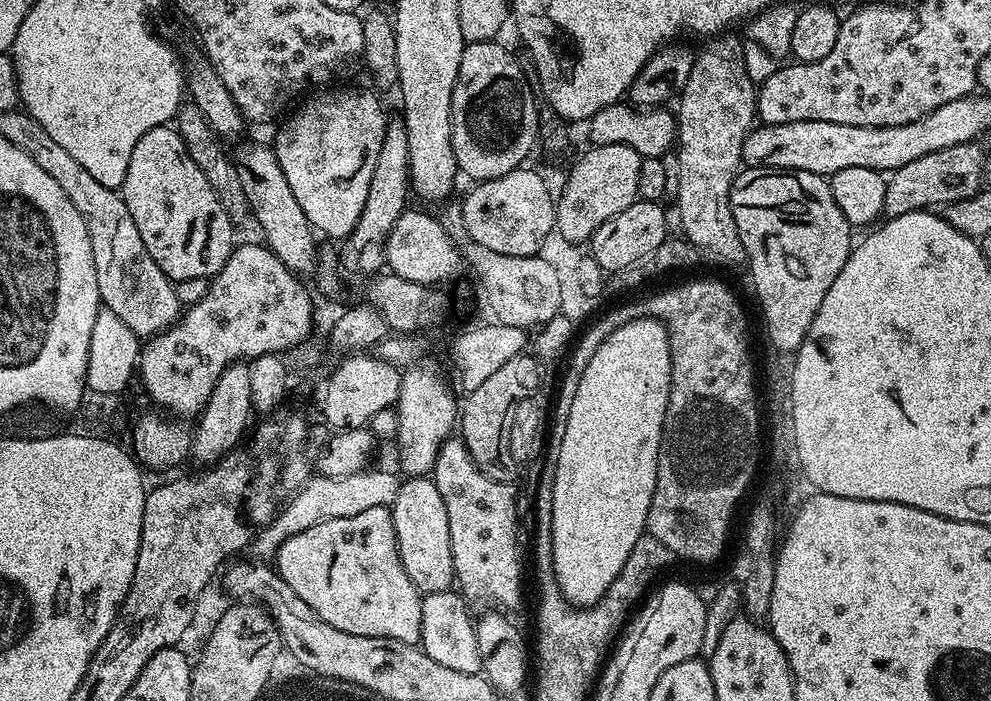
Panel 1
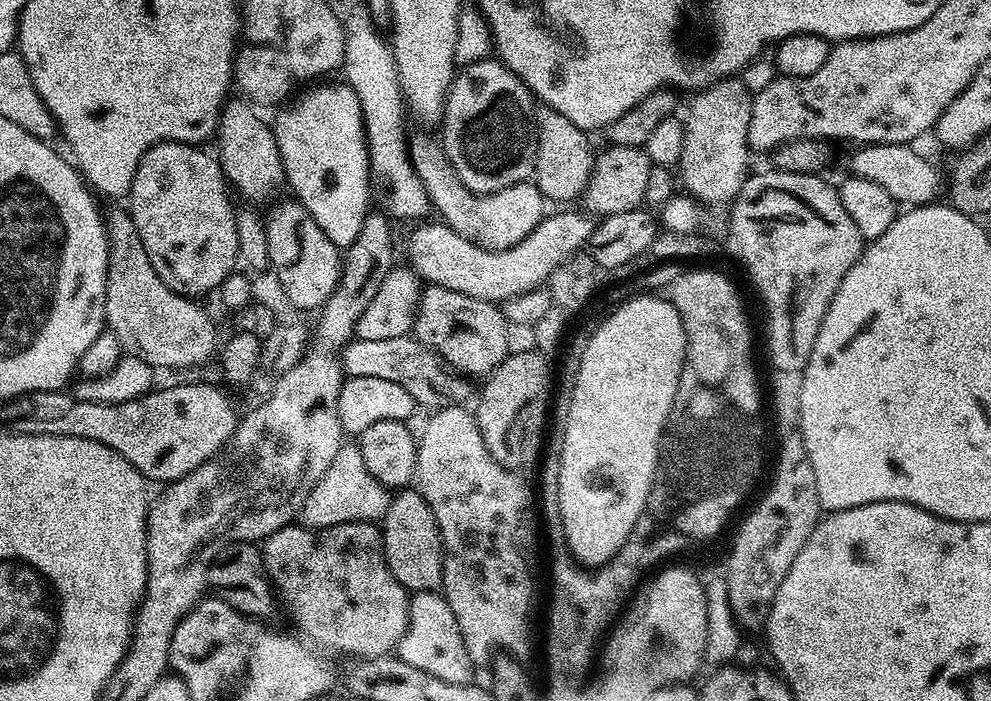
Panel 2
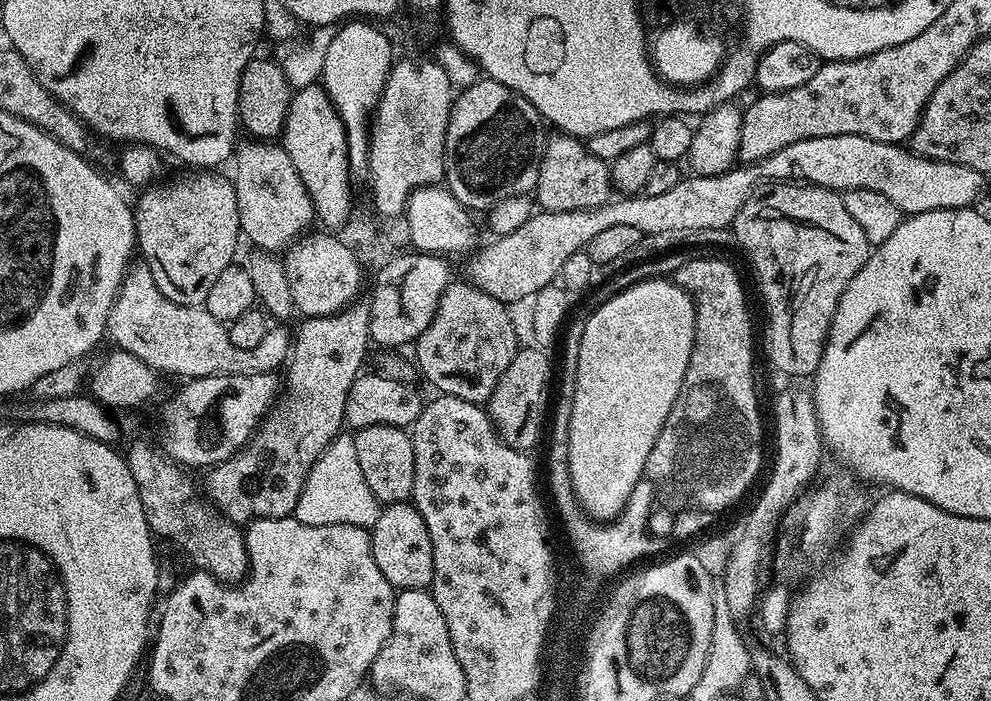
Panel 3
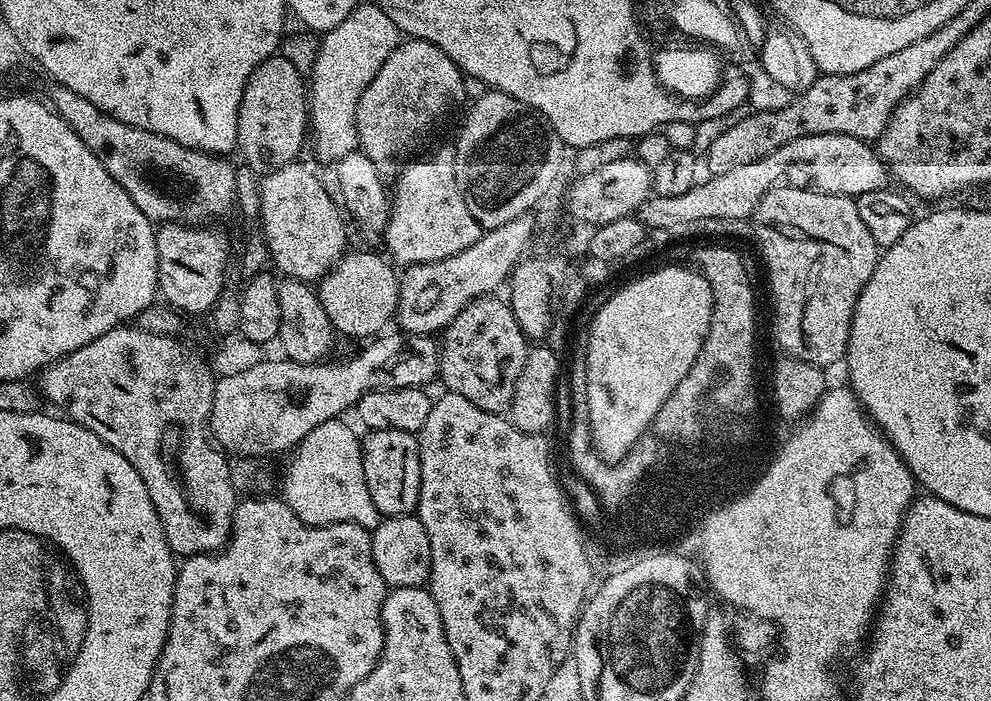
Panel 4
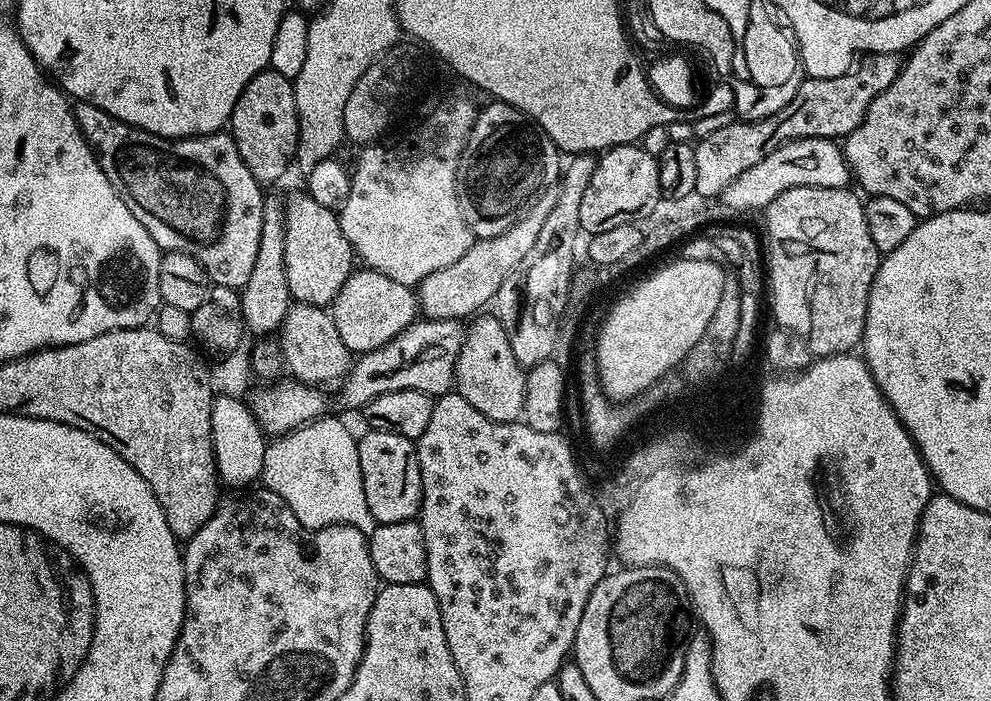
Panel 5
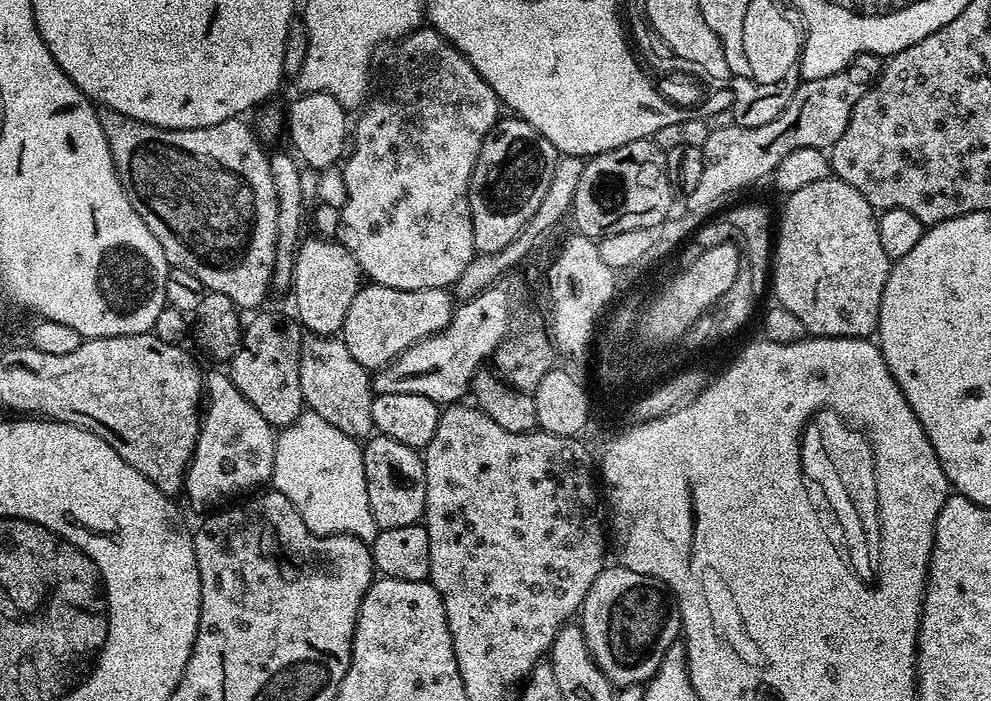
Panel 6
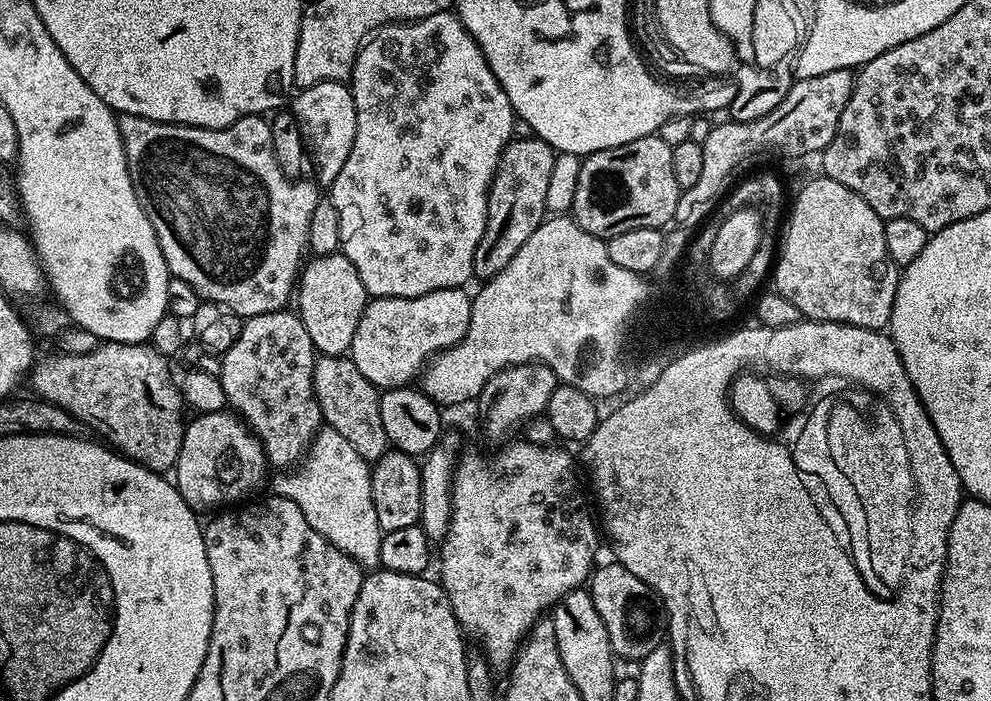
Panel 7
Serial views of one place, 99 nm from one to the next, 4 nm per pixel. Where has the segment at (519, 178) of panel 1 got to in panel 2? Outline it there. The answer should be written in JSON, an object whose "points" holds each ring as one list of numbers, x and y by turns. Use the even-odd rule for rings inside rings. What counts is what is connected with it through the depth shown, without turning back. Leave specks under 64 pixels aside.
{"points":[[424,132,418,133,414,138,411,137,408,140,408,157,412,160,418,178,422,178,422,182,426,186,433,209,437,213,440,211,439,219,458,234,462,234,462,238,466,238,486,250,506,250,510,246,520,244,522,238,526,238,526,234,530,234,530,230,534,230,534,226,538,226,546,215,544,196,532,182,506,186,506,190,498,190,494,194,478,194,470,191,458,178,454,166,448,160,448,155,444,153,443,143,437,137,435,140,434,137,427,136]]}

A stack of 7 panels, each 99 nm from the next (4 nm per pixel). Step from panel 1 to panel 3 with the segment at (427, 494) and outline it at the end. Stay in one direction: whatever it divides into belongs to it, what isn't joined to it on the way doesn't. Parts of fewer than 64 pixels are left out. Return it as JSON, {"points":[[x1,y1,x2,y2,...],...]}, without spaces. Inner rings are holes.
{"points":[[411,502,389,504,383,509,378,522,370,530,372,549,375,561,382,574,392,583,393,588,403,590,405,588,427,589,434,578,434,550,430,542,430,530,426,530,426,522,422,514]]}

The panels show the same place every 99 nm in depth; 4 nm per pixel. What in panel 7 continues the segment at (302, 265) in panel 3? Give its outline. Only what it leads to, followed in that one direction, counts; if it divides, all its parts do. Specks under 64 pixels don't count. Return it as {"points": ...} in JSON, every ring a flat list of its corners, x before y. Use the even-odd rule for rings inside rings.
{"points":[[463,287,443,288,414,298,378,296,369,299,362,318,358,318,358,330,354,330,350,349,350,359,359,373,377,390,411,385,433,356,454,346,466,334,472,296,464,291]]}

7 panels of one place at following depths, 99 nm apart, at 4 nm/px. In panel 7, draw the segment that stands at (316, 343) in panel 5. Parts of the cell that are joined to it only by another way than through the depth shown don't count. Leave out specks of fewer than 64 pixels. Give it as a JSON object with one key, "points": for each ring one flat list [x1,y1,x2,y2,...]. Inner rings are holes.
{"points":[[320,356,312,381,327,427,337,430,364,460,377,462,385,456,390,445,382,425,379,391,359,373,352,360,346,356]]}

